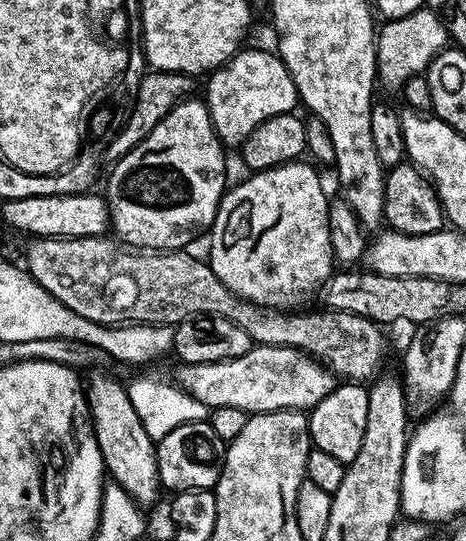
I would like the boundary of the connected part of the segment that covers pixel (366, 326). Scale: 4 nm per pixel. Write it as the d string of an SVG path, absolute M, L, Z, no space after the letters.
M98 235L82 239L35 237L28 243L31 244L27 247L27 274L57 297L61 305L94 323L178 325L197 315L216 315L245 329L252 344L296 347L344 380L370 381L380 374L382 367L379 366L383 363L380 324L344 311L262 307L247 299L238 299L228 287L221 285L210 262L203 260L202 263L197 256L190 255L190 250L157 251Z

